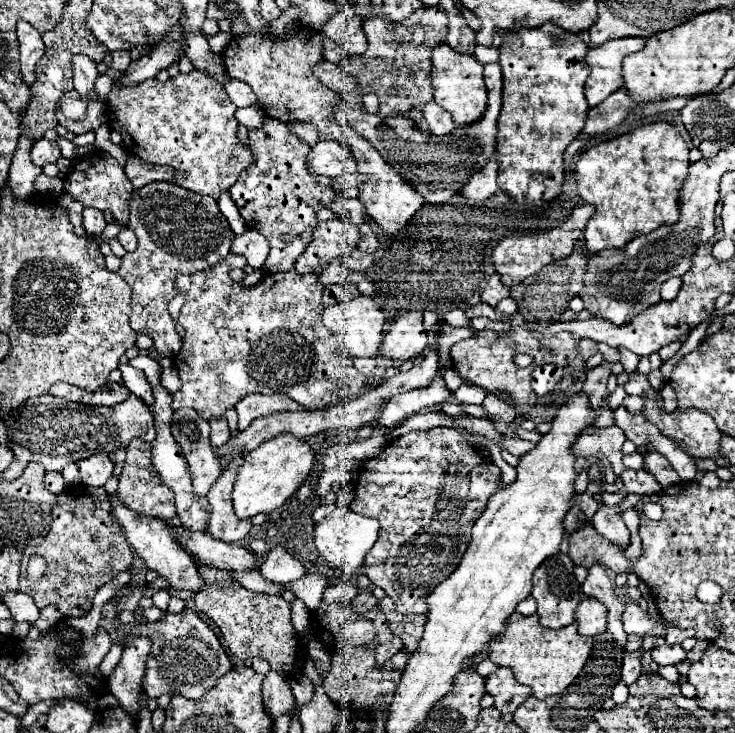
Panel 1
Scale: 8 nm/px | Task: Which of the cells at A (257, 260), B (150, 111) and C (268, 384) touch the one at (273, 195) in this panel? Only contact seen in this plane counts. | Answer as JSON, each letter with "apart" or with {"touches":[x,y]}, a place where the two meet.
{"A":{"touches":[267,242]},"B":{"touches":[245,169]},"C":{"touches":[280,271]}}

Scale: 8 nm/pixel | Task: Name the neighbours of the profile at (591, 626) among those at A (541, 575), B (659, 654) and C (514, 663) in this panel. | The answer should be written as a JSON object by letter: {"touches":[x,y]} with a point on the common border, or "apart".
{"A":{"touches":[575,608]},"B":"apart","C":{"touches":[581,634]}}

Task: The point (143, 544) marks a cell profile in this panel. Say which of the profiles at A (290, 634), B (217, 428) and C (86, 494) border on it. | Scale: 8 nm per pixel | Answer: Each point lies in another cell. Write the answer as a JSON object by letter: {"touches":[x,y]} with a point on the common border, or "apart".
{"A":{"touches":[201,576]},"B":"apart","C":{"touches":[120,527]}}

